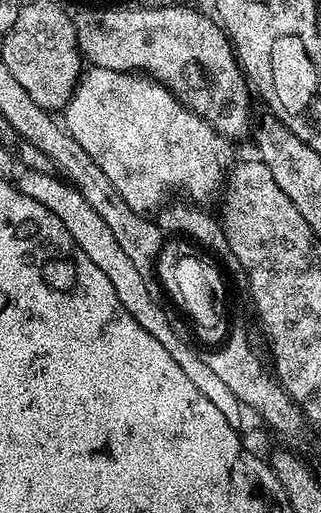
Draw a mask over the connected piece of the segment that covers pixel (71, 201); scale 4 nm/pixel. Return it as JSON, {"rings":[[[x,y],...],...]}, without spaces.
{"rings":[[[24,169],[20,174],[22,175],[20,181],[18,180],[18,187],[26,195],[30,195],[35,201],[42,203],[42,207],[54,211],[54,215],[58,215],[58,219],[62,219],[62,227],[66,227],[66,231],[70,231],[76,246],[82,251],[86,251],[86,256],[102,270],[102,275],[106,275],[106,279],[110,279],[114,291],[118,291],[118,303],[122,303],[122,307],[126,307],[126,311],[130,311],[130,315],[134,315],[138,327],[144,328],[149,335],[154,335],[154,339],[158,339],[158,343],[162,343],[162,347],[166,347],[166,351],[170,351],[174,363],[178,363],[178,367],[182,367],[182,371],[189,377],[190,383],[194,383],[194,387],[198,387],[198,391],[202,391],[202,395],[206,395],[206,399],[210,399],[210,403],[214,403],[214,407],[218,407],[218,411],[222,411],[222,415],[226,415],[226,423],[230,423],[230,427],[234,427],[236,434],[244,441],[245,449],[249,449],[251,453],[257,455],[265,454],[268,449],[264,435],[266,429],[260,420],[259,413],[251,407],[246,407],[238,399],[238,395],[234,395],[234,391],[230,391],[230,387],[226,387],[225,381],[206,364],[204,353],[195,344],[192,344],[193,346],[187,345],[180,338],[180,333],[172,326],[167,311],[152,298],[152,293],[148,290],[151,289],[150,283],[146,279],[142,279],[142,275],[138,275],[134,263],[130,263],[130,259],[118,244],[118,239],[114,239],[110,227],[106,227],[102,215],[98,215],[98,211],[94,211],[94,207],[90,207],[90,203],[86,203],[86,199],[82,199],[80,192],[73,185],[69,185],[67,181],[57,176],[56,173],[43,174],[41,171]]]}

